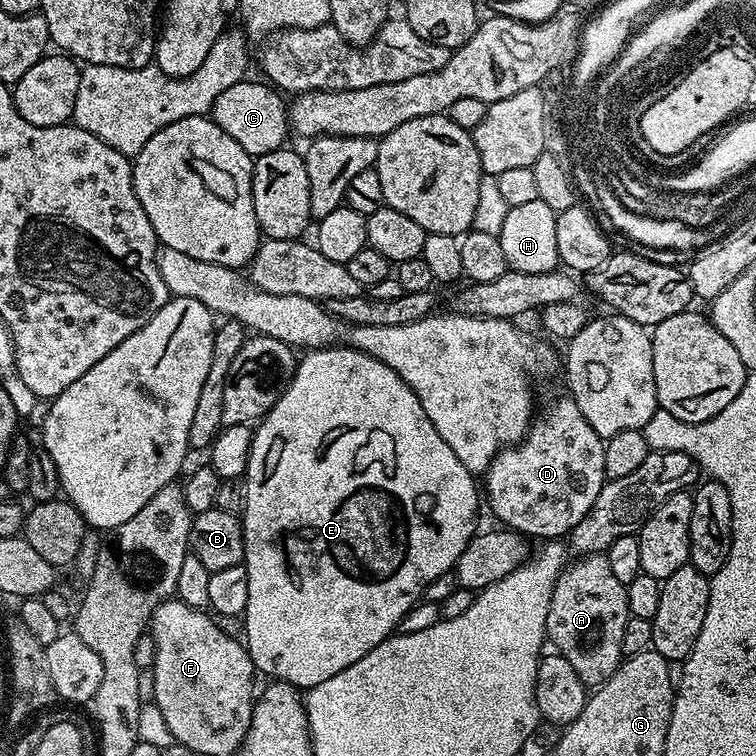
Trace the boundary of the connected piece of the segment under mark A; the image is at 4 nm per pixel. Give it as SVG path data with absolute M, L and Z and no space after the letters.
M595 552L589 556L581 556L575 562L577 564L569 563L556 580L554 594L550 598L550 610L546 618L546 636L550 644L552 644L551 647L559 652L560 655L564 656L566 662L570 662L570 666L574 666L574 670L578 670L578 678L582 678L582 682L586 686L599 686L605 684L615 674L616 667L625 659L623 652L623 634L626 631L626 624L629 618L628 603L626 602L626 586L622 582L618 582L618 578L614 578L614 573L610 571L610 562L608 561L607 555L603 552Z

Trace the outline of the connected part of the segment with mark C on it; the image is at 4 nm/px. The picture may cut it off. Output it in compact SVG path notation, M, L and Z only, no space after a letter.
M242 79L230 86L230 90L222 90L222 94L214 98L210 118L215 124L222 126L222 130L226 130L226 134L230 134L230 138L234 138L234 142L242 146L242 150L255 158L285 147L287 140L284 139L290 136L290 129L285 97L275 87L267 83L259 84L252 79Z

